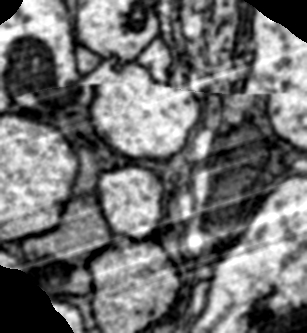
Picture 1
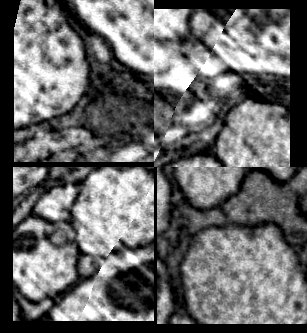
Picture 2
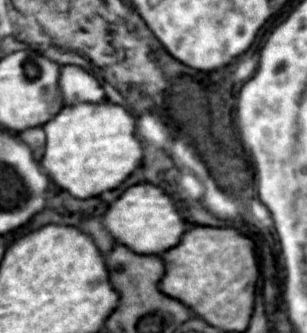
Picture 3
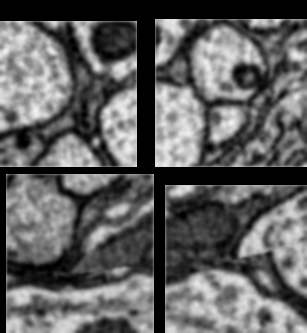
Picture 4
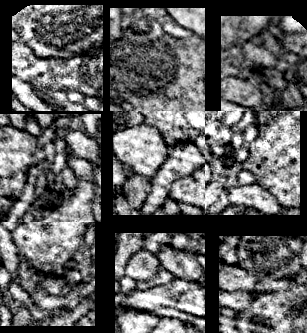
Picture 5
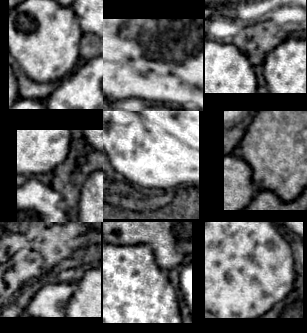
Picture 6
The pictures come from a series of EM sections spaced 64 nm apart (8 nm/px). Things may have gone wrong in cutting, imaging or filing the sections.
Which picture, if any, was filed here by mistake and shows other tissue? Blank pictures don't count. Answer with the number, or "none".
5

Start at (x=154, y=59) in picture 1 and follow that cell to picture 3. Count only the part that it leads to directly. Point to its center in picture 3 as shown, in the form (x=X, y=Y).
(x=78, y=86)

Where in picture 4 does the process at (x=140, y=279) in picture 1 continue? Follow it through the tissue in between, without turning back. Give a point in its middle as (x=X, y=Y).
(x=33, y=222)

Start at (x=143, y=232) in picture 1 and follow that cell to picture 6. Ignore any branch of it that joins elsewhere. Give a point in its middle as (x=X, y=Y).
(x=298, y=70)

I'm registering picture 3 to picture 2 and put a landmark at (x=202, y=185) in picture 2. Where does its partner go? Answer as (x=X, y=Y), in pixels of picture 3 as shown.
(x=132, y=217)

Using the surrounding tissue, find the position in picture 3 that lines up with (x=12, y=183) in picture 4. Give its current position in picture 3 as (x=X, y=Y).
(x=174, y=296)

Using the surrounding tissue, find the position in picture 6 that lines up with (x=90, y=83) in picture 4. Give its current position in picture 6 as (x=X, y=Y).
(x=65, y=186)

